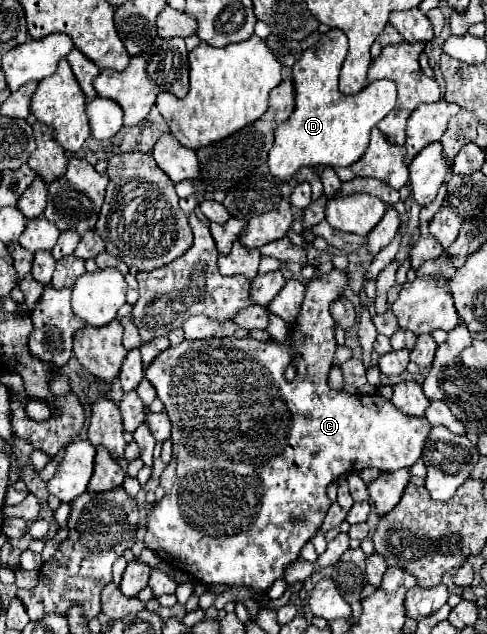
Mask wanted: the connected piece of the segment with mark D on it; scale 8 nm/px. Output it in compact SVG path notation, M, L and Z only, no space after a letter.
M330 29L328 31L328 43L318 43L312 49L306 49L302 53L302 59L294 65L292 69L292 79L296 85L296 109L294 113L278 125L276 129L276 141L274 147L268 153L268 169L270 173L280 179L280 181L290 181L294 177L294 173L302 167L350 167L352 163L356 163L364 151L366 145L370 143L370 131L372 127L382 121L396 105L396 85L388 79L380 79L374 81L370 85L366 85L358 95L342 95L338 91L338 75L340 75L340 67L342 61L348 53L348 39L342 31L338 29Z

